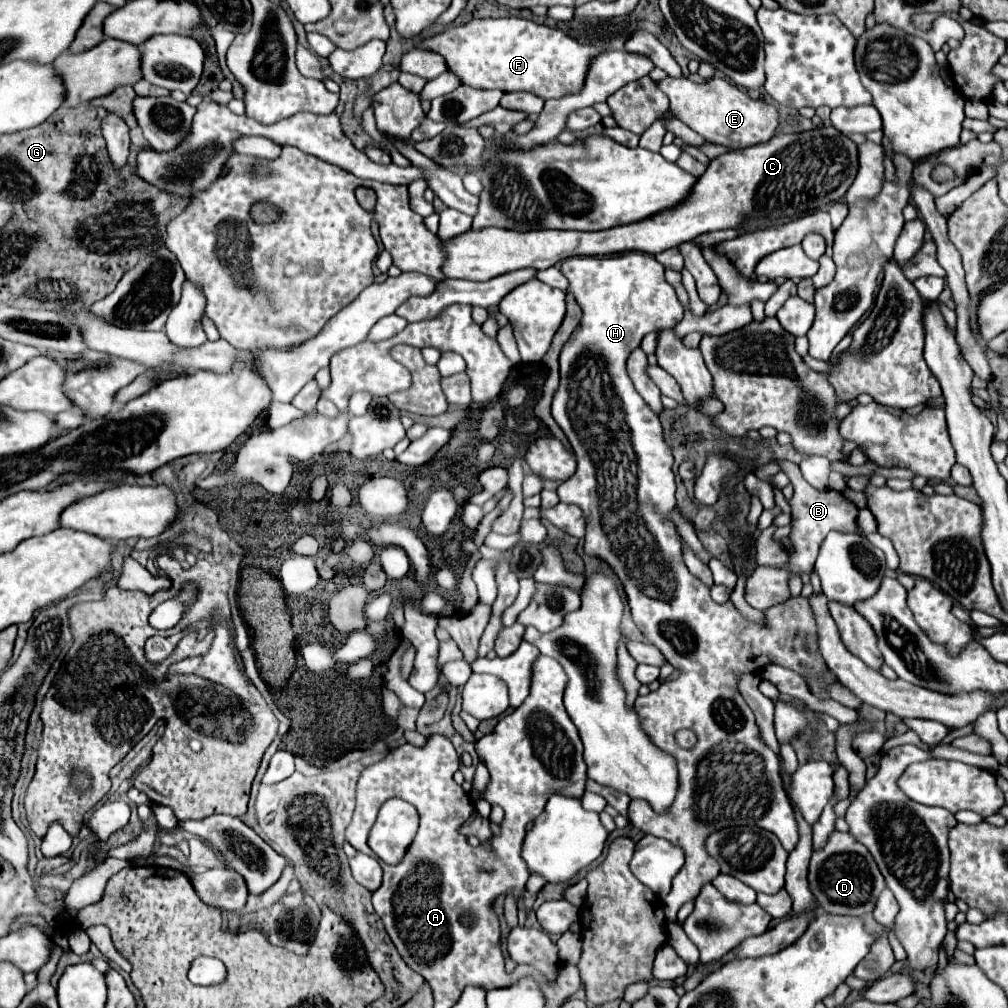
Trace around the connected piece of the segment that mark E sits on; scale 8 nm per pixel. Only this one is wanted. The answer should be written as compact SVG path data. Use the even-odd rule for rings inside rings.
M665 77L657 83L657 87L669 97L669 111L715 145L729 149L747 149L765 143L773 137L779 123L779 115L773 105L751 99L743 89L721 77L713 77L703 83Z

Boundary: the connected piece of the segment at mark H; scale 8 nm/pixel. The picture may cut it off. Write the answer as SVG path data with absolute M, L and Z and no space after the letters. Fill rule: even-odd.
M630 251L615 257L571 257L563 261L561 271L569 279L569 291L575 295L577 303L583 309L583 319L561 351L561 383L553 397L553 419L567 435L577 457L575 475L557 487L557 495L565 503L581 507L587 523L585 553L605 559L613 567L613 571L623 581L635 625L641 629L647 641L659 647L667 661L679 671L679 677L675 681L661 683L657 691L651 691L647 697L637 697L635 701L635 711L639 715L643 731L653 743L657 743L659 749L675 755L679 771L677 797L663 813L653 811L649 803L643 803L643 799L633 799L629 803L629 821L635 821L633 825L637 829L655 837L669 839L685 851L685 865L675 875L671 893L663 899L665 917L673 921L679 907L685 901L695 899L701 887L705 883L711 883L719 875L719 863L715 863L715 859L711 859L705 849L707 835L725 827L751 825L775 833L787 851L793 851L793 847L797 845L797 821L793 815L793 807L789 809L789 799L783 789L779 765L773 765L773 751L761 741L755 717L737 691L737 677L747 671L759 671L769 663L785 665L801 675L809 667L811 673L819 675L823 671L823 659L817 649L815 619L805 597L791 597L783 605L769 607L765 613L767 627L761 627L747 621L733 607L731 601L727 601L725 605L717 605L709 597L709 589L697 577L693 577L683 563L681 535L675 523L669 519L669 513L675 509L673 455L669 445L665 443L659 417L635 391L633 381L629 379L625 369L629 353L639 347L641 339L649 331L671 329L679 323L679 319L683 319L685 307L677 299L675 289L671 289L665 281L663 265L659 265L651 255ZM795 631L807 633L809 653L805 657L797 655L789 645ZM679 729L695 731L695 747L683 749L677 745L675 733Z

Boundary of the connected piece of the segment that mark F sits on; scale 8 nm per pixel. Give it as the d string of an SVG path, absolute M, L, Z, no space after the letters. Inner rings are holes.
M517 17L473 19L467 25L451 27L439 35L441 47L435 45L435 37L425 39L419 47L441 53L447 67L463 85L475 89L501 89L505 93L529 91L541 95L541 99L559 99L567 93L577 93L583 87L591 59L597 55L597 47L581 45L559 29Z

